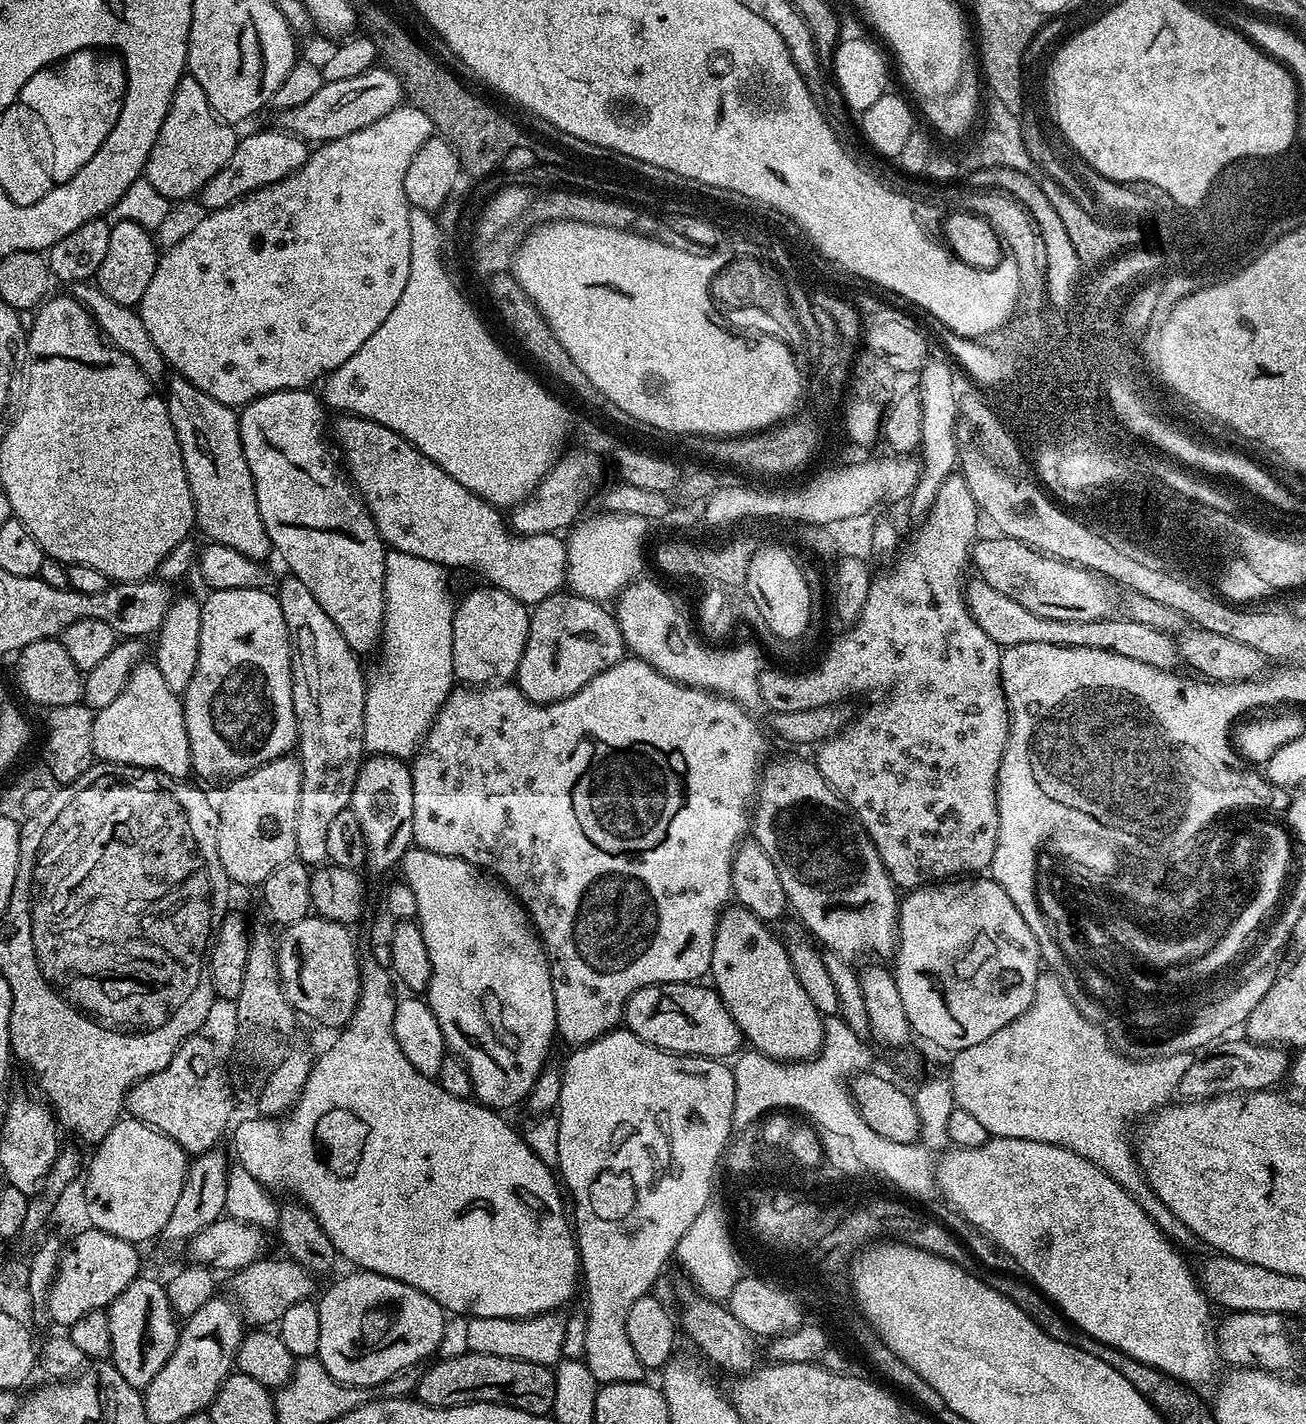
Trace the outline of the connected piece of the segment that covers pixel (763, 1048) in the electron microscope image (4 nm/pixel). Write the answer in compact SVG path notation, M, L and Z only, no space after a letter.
M725 908L714 934L710 980L740 1027L743 1039L747 1043L749 1040L755 1051L785 1062L811 1060L826 1043L826 1020L802 990L802 982L790 966L785 941L768 928L750 910Z

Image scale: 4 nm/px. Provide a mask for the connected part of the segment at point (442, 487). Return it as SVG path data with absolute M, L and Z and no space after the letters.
M340 414L330 432L336 435L335 447L344 451L342 464L348 467L346 476L360 493L360 499L372 515L381 538L389 549L426 558L445 569L474 568L485 576L491 587L506 590L518 602L535 606L557 595L568 579L568 546L559 535L547 532L537 536L510 534L509 525L500 517L501 509L476 496L462 482L446 474L426 454L422 454L408 440L378 420Z

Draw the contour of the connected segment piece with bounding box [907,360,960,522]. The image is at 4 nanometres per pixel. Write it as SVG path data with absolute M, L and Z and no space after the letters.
M940 360L927 361L918 373L920 388L918 395L922 408L922 438L920 439L920 478L916 484L912 495L908 499L908 514L916 520L922 522L933 508L935 500L932 493L937 493L941 486L945 484L949 476L957 467L960 453L958 454L958 442L956 440L956 422L960 415L960 402L956 400L954 392L954 378L951 368Z

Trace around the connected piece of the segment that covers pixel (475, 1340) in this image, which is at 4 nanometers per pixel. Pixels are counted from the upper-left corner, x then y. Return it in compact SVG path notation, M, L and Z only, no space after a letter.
M560 1314L530 1316L526 1320L502 1318L472 1318L464 1328L467 1351L491 1356L505 1356L515 1360L529 1360L535 1364L555 1365L565 1355L564 1320Z

